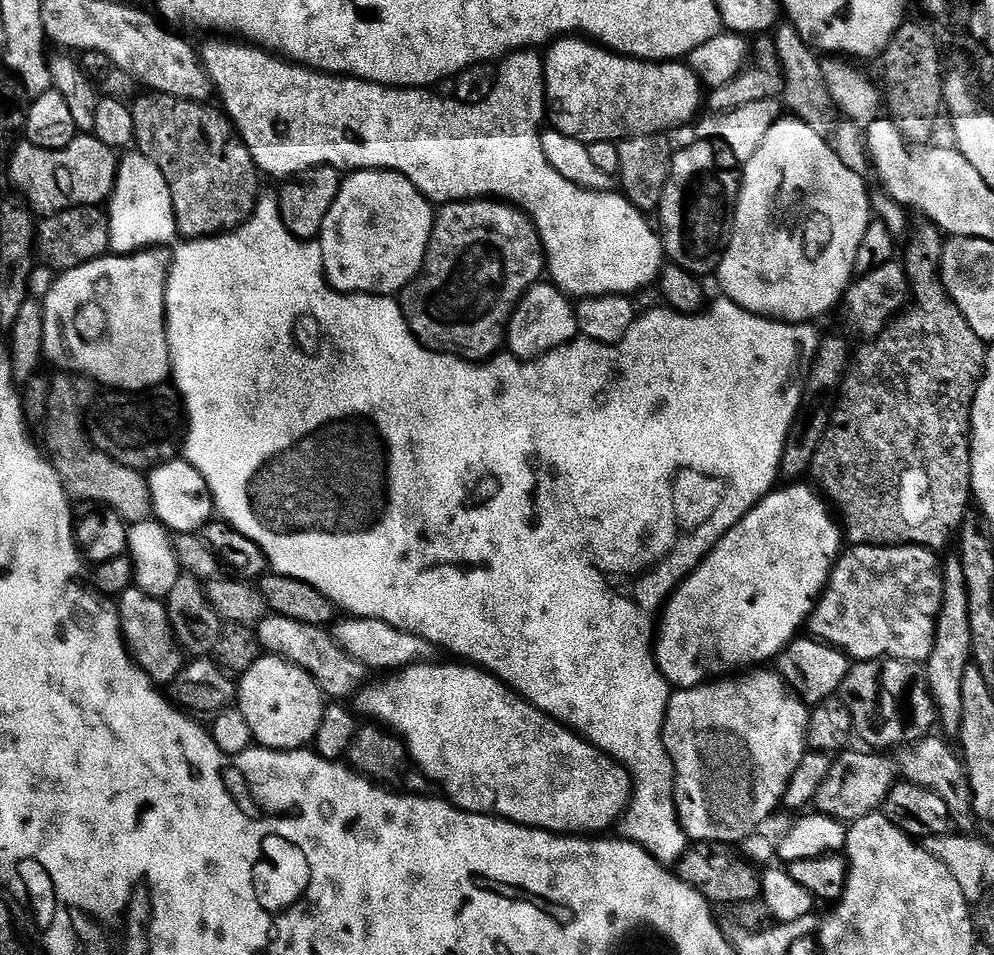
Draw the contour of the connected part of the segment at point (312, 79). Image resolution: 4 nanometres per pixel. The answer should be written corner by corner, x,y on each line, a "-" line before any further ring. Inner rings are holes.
212,38
212,41
203,49
199,49
200,60
208,76
212,79
215,95
220,96
219,103
233,126
240,134
240,139
250,150
256,167
265,177
280,176
287,178
305,172
307,168
317,168
323,164
337,170
387,170
401,172
402,175
425,196
433,205
443,206
462,200
483,200
495,198
501,202
515,204
520,211
525,212
532,225
540,233
540,240
544,244
546,257
546,272
551,283
555,284
561,292
572,298
587,298
589,296
628,296
632,292
640,292
647,284
655,285
660,275
660,269
666,263
666,253
657,229
648,225
649,217
632,205
627,197
619,191
591,192
585,188
574,186
574,182
566,182
550,162
546,162
546,154
542,154
540,133
546,120
546,105
544,102
544,62
541,53
536,50
521,50
511,53
499,61
496,73
496,85
490,90
490,98
480,104
463,104
454,98
443,100
435,96
435,91
423,88
387,88
385,84
371,84
369,80
353,80
347,76
338,76
327,72
318,72
301,65
291,63
271,52
257,48
251,42
237,42
232,38

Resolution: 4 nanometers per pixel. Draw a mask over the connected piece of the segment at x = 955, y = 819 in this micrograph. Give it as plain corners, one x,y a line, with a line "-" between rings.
929,734
916,741
915,744
903,745
895,753
894,760
898,765
899,775
909,784
917,784
938,794
938,798
946,802
946,810
950,810
950,818
957,829
971,829
968,827
974,824
974,813
968,770
964,767
963,759
958,755
957,749
953,745
952,749
943,735
936,735

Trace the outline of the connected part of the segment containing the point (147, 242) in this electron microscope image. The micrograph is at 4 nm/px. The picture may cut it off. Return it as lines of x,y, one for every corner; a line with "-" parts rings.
139,150
127,153
128,157
119,161
116,170
116,185
106,204
108,225
110,226
110,248
116,254
135,254
141,250
152,250
157,246
168,246
178,240
176,231
176,215
174,202
170,198
170,186
166,186
166,178
162,178
162,170
152,160
148,160

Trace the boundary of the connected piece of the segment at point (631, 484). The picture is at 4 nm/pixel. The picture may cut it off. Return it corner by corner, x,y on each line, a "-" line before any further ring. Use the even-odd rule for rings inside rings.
261,195
256,201
256,208
252,216
245,224
235,228
232,232
225,232
218,236
210,236
203,240
185,239
170,252
170,267
168,279
164,285
164,315
166,317
166,329
168,335
168,350
172,363
171,383
180,394
183,411
186,413
186,435
182,440
183,459
189,460
206,478
206,486
212,491
212,502
219,519
223,520
234,530
246,534
250,542
254,542
263,550
268,557
271,571
277,576
289,576
298,578
326,594
337,609
345,613
361,616
362,618
378,618
382,622
390,622
390,626
398,626
398,630
406,630
410,634
418,634
436,645
437,649
453,652
453,657
467,662
472,666
479,666
485,672
491,672
501,682
507,684
513,692
529,700
539,712
548,715
548,719
557,720
565,728
575,732
577,736
587,740
600,752
612,757
616,763
621,764
632,778
632,798
627,812
619,821
623,839
632,840
646,849
658,863
665,866
675,866
686,854
690,846
688,835
680,825
678,810
676,809
676,767
670,758
670,754
664,745
664,719
668,709
670,685
665,676
656,665
656,653
654,651
654,637
658,631
658,617
662,609
668,603
669,596
680,587
680,583
688,577
704,557
716,547
720,539
735,526
758,501
764,499
769,492
773,491
778,477
781,475
780,463
786,446
792,424
796,420
796,414
800,411
800,405
804,399
804,385
808,383
808,370
812,367
812,359
816,357
816,351
822,339
821,333
812,329
813,325
808,322
785,322
774,320
766,316
755,316
753,312
747,312
742,306
738,306
733,300
719,298
707,305
706,310
701,310
694,316
684,316
680,312
673,312
667,306
659,306
653,312
637,315
636,320
630,326
630,330
617,344
599,344
593,340
577,338
564,344
561,348
555,348
552,352
539,356
536,360
517,360
511,354
497,354
491,360
473,362
461,360
459,356
446,356
442,352
431,352
417,340
410,330
410,326
404,317
404,311
399,303
391,296
366,296
363,294
345,294
337,292
328,283
324,274
324,259
319,243
297,240
286,230
286,226
280,217
279,195

